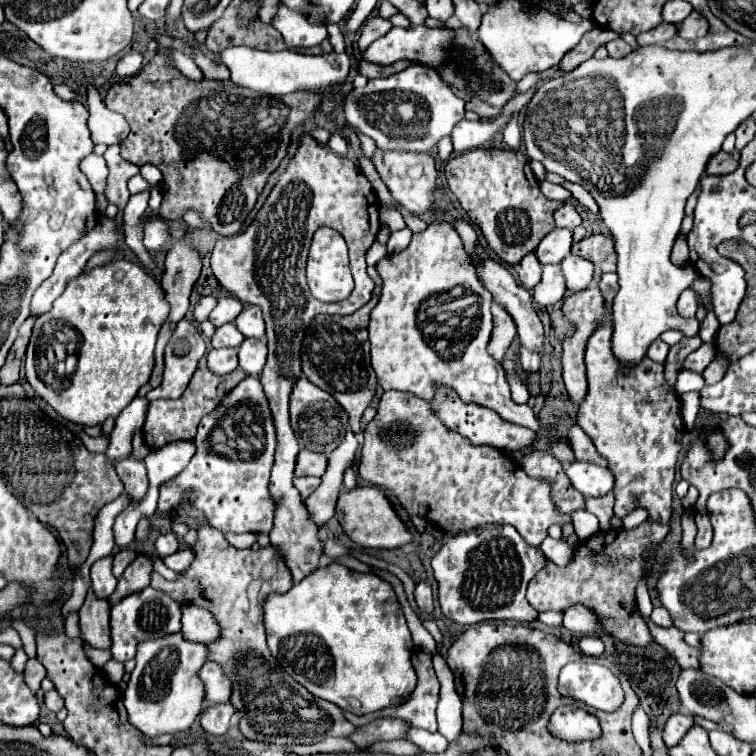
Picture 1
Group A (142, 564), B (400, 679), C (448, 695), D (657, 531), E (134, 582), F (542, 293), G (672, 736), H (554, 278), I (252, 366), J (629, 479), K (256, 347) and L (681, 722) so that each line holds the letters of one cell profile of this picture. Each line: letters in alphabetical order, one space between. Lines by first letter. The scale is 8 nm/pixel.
A E
B
C
D
F H
G L
I K
J

